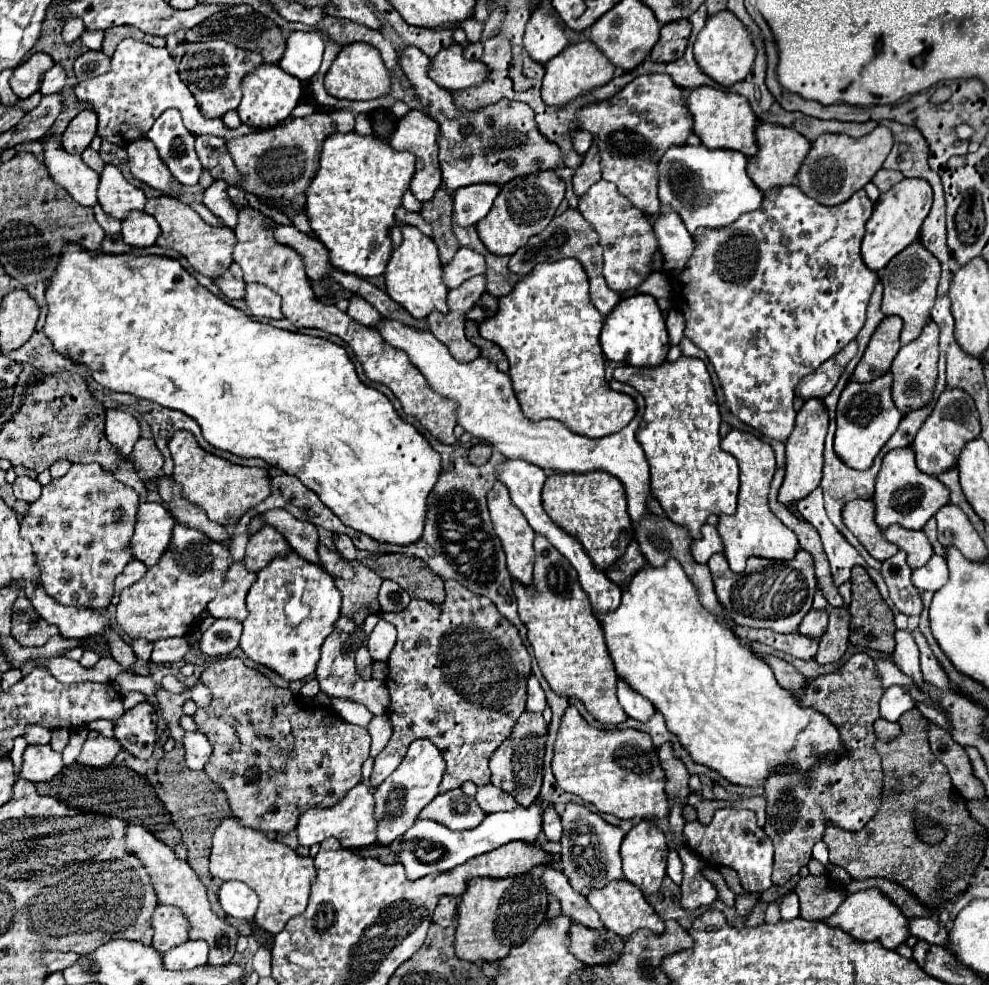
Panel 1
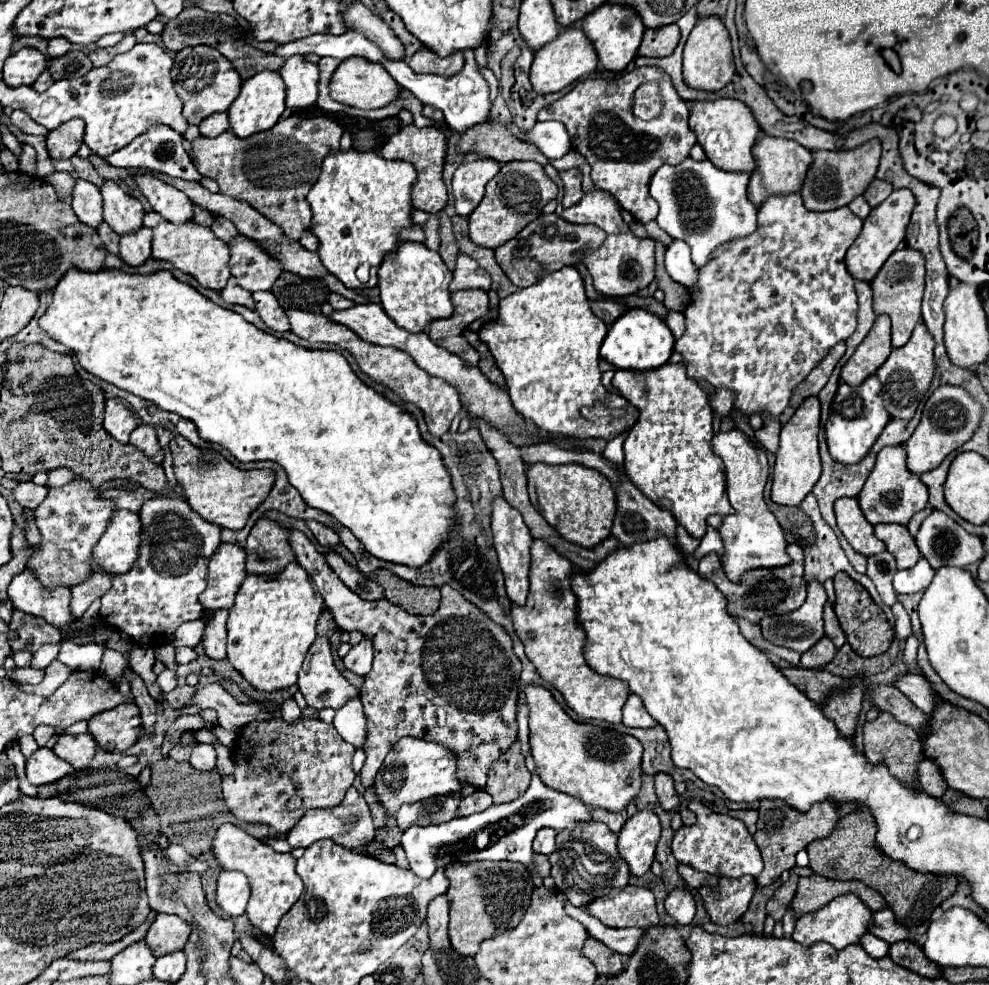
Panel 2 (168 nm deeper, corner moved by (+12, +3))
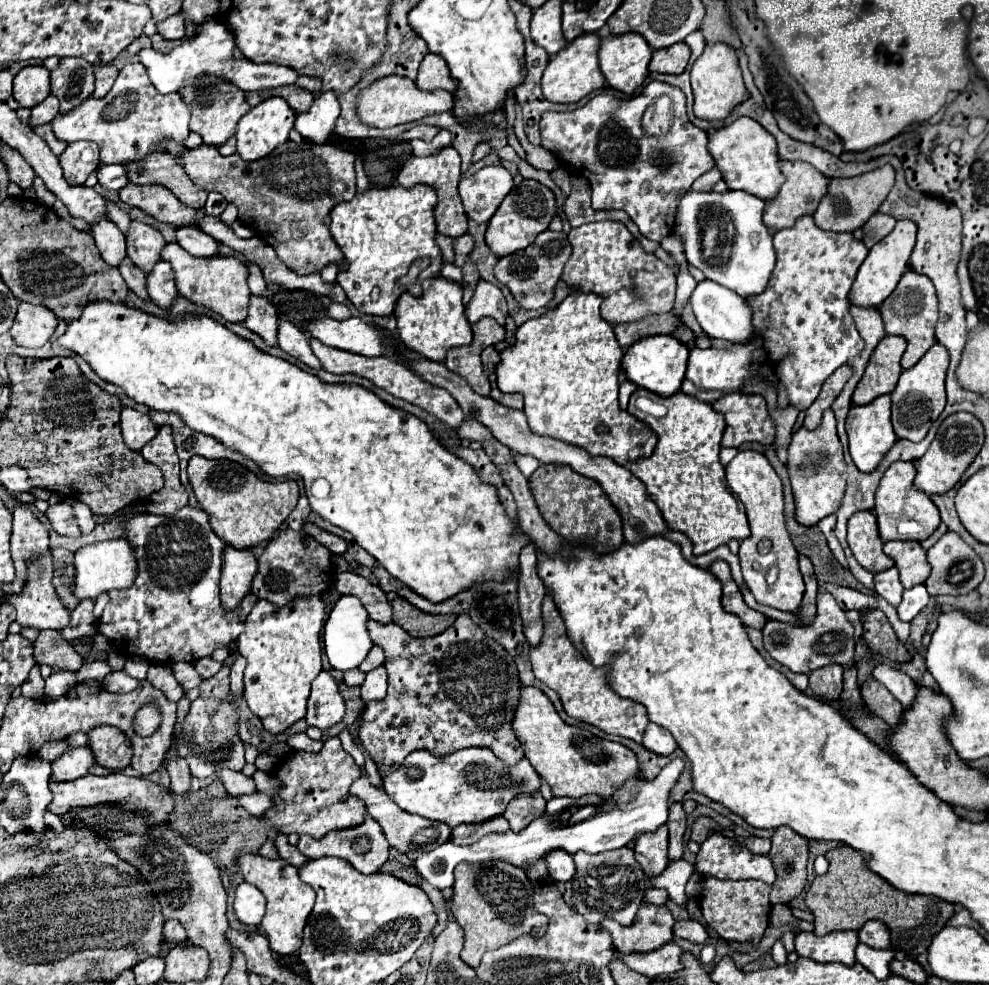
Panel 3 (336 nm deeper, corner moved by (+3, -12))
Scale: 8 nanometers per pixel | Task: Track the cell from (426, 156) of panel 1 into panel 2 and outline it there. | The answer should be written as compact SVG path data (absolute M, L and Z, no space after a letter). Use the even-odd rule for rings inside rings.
M406 125L396 135L392 135L388 139L388 143L382 147L384 159L408 161L416 167L418 181L412 187L412 205L426 213L438 213L448 203L448 191L446 191L444 179L442 179L442 169L444 169L444 161L446 161L446 145L448 145L446 135L442 131L438 131L436 127L418 129L416 125Z

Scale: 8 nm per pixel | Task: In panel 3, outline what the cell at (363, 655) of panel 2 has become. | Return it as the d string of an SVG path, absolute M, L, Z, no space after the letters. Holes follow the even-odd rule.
M377 666L375 670L367 672L365 682L361 684L361 698L365 702L369 700L381 700L387 692L387 672L383 666Z

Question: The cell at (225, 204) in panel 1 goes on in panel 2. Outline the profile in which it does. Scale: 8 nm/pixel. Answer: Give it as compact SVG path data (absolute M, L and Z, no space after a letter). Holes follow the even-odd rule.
M216 217L214 225L212 225L212 231L214 231L214 235L216 235L218 239L222 239L224 243L234 241L236 235L238 235L236 225L232 225L232 221L228 221L228 219L224 219L224 217Z

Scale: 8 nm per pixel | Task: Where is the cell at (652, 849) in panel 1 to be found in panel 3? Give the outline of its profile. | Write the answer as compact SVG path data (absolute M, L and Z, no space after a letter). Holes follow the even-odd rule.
M667 826L657 828L657 832L645 832L643 836L637 838L635 842L635 860L643 868L643 872L653 878L659 876L667 864L669 864L669 854L667 854Z

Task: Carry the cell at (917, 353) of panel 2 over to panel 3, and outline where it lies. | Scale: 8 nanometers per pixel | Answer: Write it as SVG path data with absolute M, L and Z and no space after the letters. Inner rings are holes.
M933 344L927 354L909 370L901 372L901 378L891 392L893 400L893 428L897 438L907 438L911 442L919 442L925 438L933 420L945 408L945 372L949 366L949 354L941 344Z

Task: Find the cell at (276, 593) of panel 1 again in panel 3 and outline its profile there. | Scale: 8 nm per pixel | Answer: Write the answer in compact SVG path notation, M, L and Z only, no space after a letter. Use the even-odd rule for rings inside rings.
M303 596L291 600L285 606L269 604L269 600L257 600L251 614L245 620L245 632L237 638L237 650L247 660L245 668L245 700L255 716L261 718L265 730L279 734L293 722L305 716L311 682L321 672L321 630L325 624L325 604L319 596Z

